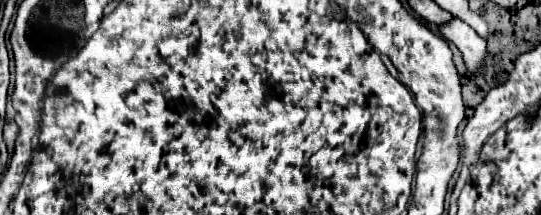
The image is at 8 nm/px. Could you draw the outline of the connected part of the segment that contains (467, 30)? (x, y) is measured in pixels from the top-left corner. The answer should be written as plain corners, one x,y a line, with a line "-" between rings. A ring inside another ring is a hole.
454,18
450,24
440,28
442,36
450,42
456,44
456,48
462,52
464,64
466,64
466,74
470,78
478,76
484,68
486,60
486,40
482,40
468,24
462,24
462,20

